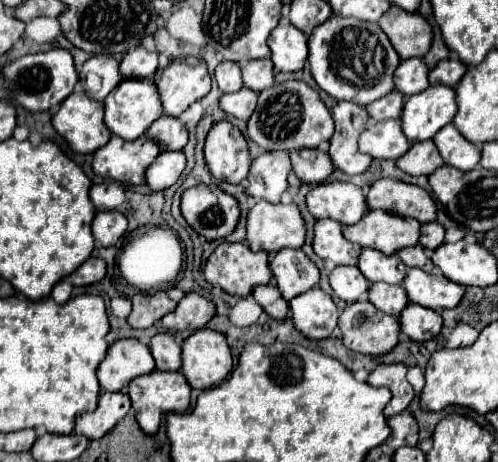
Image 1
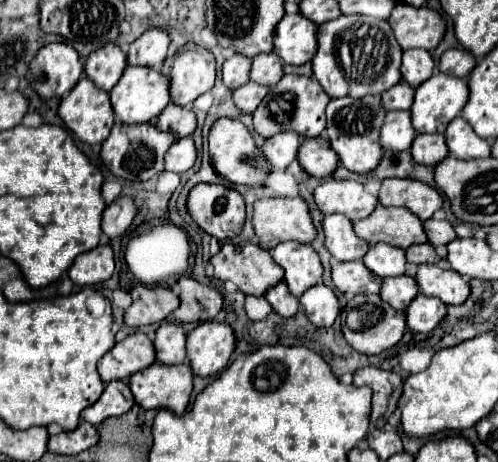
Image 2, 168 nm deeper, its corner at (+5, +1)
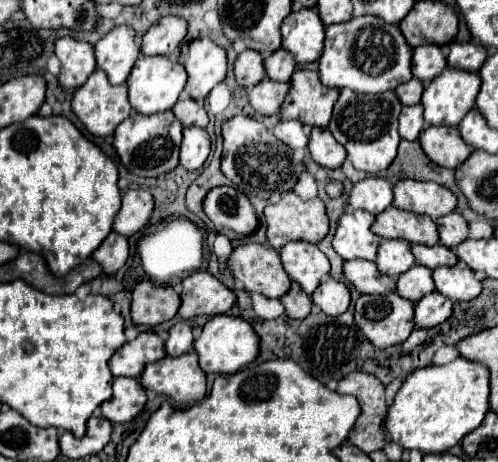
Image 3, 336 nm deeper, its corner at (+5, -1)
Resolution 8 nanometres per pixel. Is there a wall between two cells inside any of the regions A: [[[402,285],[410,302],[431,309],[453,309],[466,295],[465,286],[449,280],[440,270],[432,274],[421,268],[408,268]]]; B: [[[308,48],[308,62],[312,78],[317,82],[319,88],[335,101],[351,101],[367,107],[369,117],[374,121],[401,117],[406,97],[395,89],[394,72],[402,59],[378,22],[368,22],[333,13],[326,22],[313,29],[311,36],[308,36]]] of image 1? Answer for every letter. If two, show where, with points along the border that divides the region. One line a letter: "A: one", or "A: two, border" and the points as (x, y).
A: one
B: two, border (394, 89), (379, 99), (365, 106)

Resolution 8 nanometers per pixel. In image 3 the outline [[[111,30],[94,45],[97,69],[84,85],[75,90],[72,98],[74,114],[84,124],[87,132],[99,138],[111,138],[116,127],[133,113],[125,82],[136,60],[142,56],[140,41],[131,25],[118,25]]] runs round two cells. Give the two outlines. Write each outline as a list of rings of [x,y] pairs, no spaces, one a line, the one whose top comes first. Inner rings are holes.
[[[118,25],[106,33],[95,48],[97,68],[107,73],[109,83],[120,85],[126,82],[133,65],[141,54],[140,41],[131,25]]]
[[[100,68],[94,70],[84,85],[75,90],[72,98],[72,110],[84,124],[87,132],[99,138],[111,138],[116,127],[133,113],[133,107],[129,104],[127,84],[112,85],[109,83],[107,73]]]

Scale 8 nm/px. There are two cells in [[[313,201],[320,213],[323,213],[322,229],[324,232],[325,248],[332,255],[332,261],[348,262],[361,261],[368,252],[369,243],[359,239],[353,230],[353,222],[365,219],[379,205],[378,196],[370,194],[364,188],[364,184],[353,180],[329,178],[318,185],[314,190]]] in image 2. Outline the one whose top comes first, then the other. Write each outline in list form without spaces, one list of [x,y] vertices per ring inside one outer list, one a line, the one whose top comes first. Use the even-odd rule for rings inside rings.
[[[333,178],[326,179],[316,187],[313,201],[323,215],[341,214],[352,222],[365,219],[379,205],[378,196],[366,191],[364,184]]]
[[[330,214],[323,215],[322,219],[322,229],[324,232],[325,248],[328,250],[330,255],[332,255],[332,261],[335,262],[348,262],[348,261],[361,261],[364,258],[365,253],[368,252],[369,243],[362,239],[359,239],[355,235],[353,230],[353,222],[348,219],[348,217],[341,214]]]

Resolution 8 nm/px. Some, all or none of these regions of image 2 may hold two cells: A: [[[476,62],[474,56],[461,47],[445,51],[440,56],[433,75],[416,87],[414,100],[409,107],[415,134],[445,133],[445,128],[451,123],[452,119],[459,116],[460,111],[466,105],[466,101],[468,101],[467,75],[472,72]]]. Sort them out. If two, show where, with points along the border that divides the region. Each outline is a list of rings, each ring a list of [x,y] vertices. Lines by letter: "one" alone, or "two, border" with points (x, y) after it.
A: two, border (436, 71), (451, 75), (466, 78)

